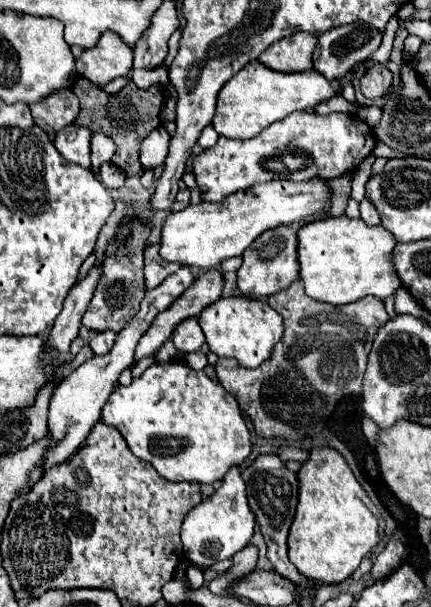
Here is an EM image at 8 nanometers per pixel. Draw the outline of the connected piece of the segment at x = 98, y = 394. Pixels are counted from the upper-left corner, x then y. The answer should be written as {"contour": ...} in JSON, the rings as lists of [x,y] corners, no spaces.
{"contour":[[[180,267],[176,273],[166,277],[156,289],[146,291],[146,295],[144,295],[144,299],[140,303],[140,311],[118,333],[118,337],[114,341],[114,347],[106,355],[94,355],[92,359],[82,363],[78,369],[74,369],[56,387],[54,395],[52,395],[52,401],[50,401],[50,411],[48,411],[48,437],[50,437],[50,445],[46,447],[46,453],[44,453],[44,467],[38,465],[38,467],[34,467],[30,471],[28,483],[18,491],[18,495],[30,493],[32,487],[42,479],[46,469],[64,463],[82,445],[82,441],[88,437],[92,427],[100,421],[100,409],[104,407],[104,403],[110,397],[110,393],[114,391],[114,387],[118,385],[120,373],[134,363],[134,351],[136,351],[136,345],[138,345],[140,337],[148,331],[148,327],[152,325],[156,315],[162,313],[164,309],[168,309],[190,285],[192,285],[192,271],[190,271],[190,267]]]}

